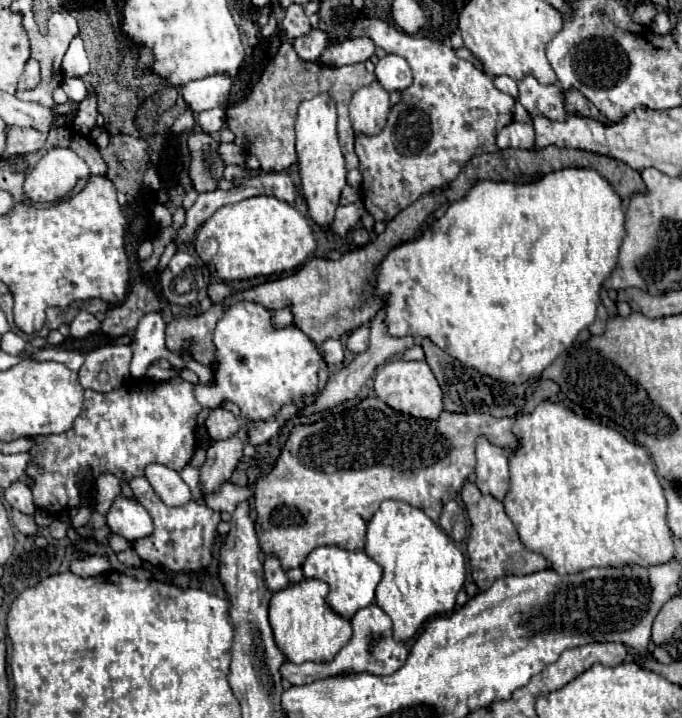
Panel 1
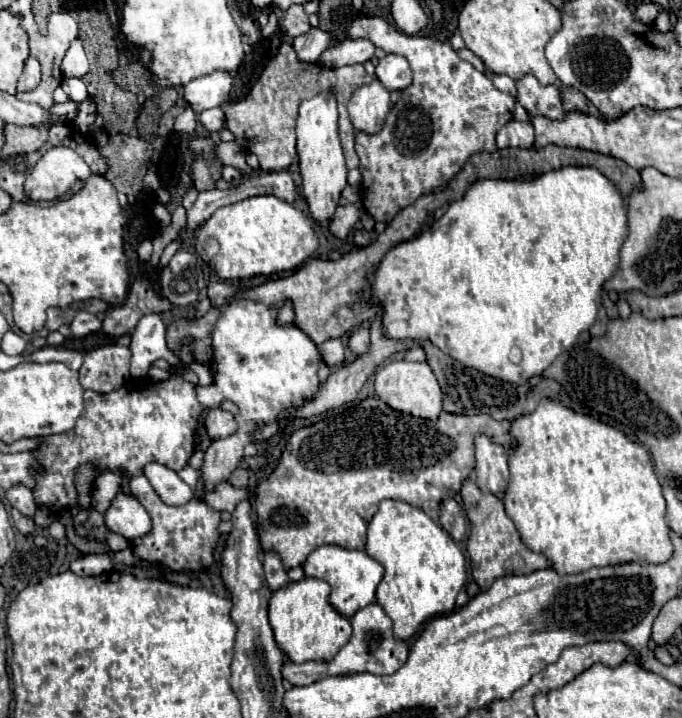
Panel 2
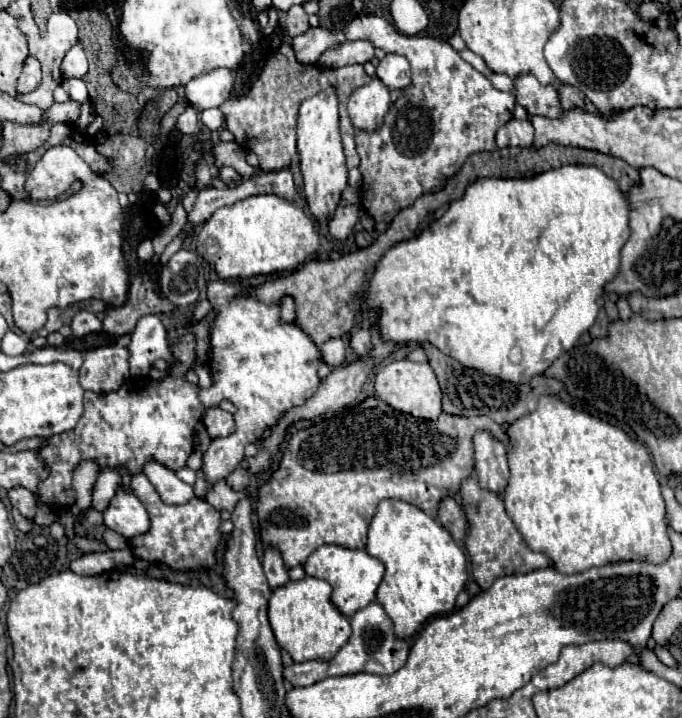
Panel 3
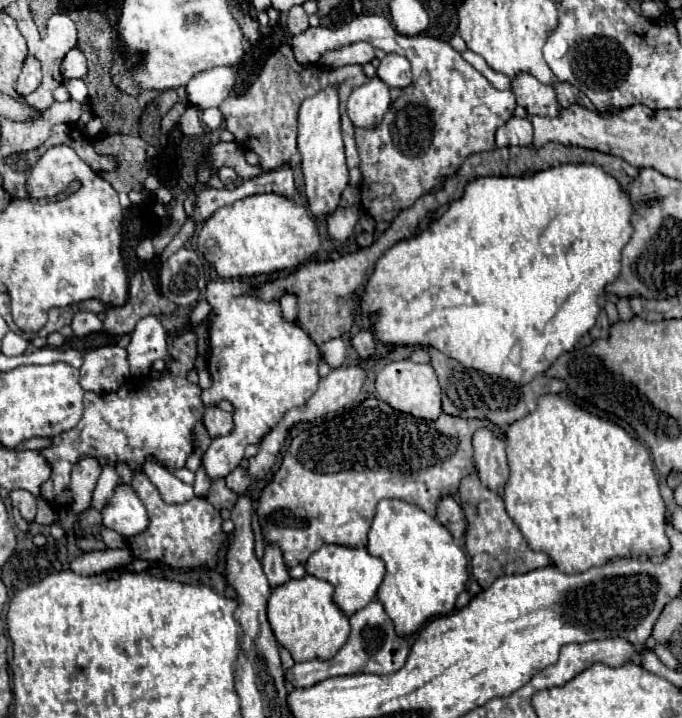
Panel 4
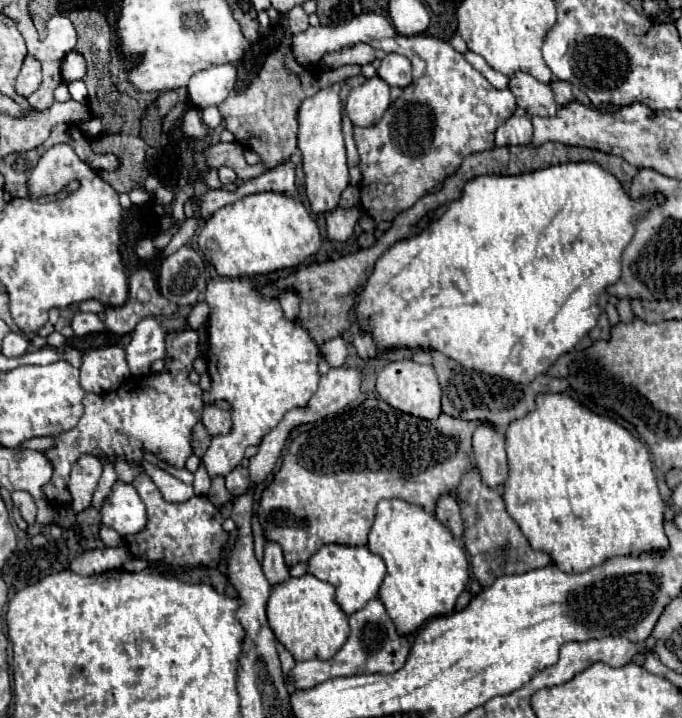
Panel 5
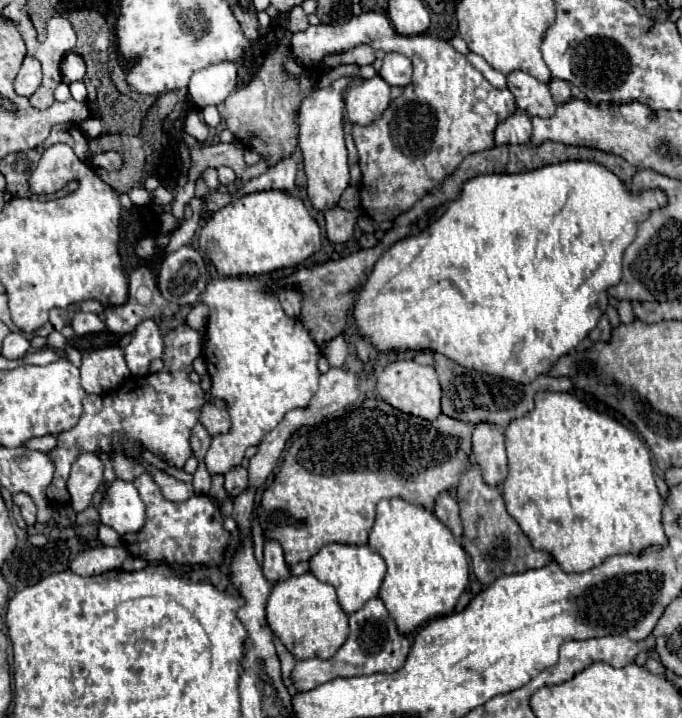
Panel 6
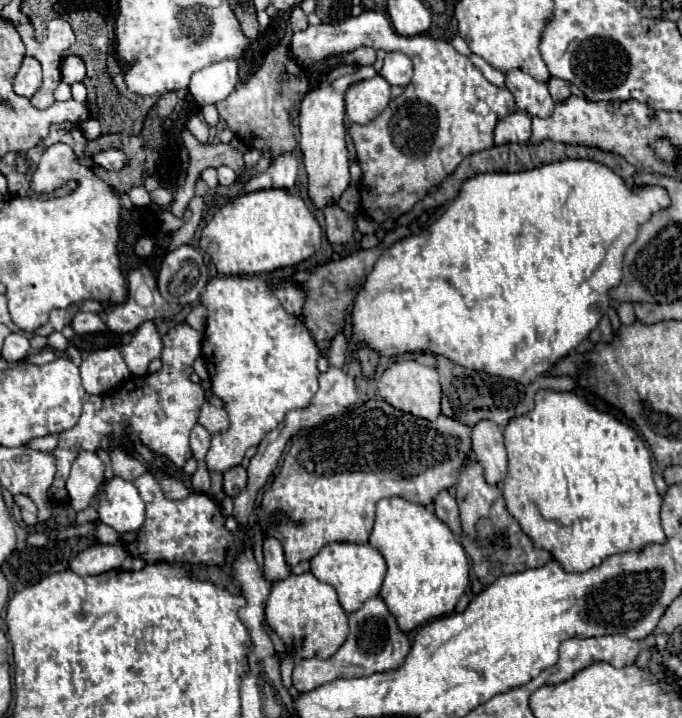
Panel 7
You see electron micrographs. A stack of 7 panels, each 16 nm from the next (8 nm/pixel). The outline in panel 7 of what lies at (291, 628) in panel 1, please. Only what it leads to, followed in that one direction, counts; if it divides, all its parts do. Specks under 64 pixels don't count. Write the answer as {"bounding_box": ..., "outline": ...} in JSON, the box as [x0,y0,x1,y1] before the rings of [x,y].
{"bounding_box":[266,572,348,658],"outline":[[[312,572],[290,574],[284,580],[272,582],[272,592],[266,602],[266,622],[286,646],[302,638],[302,648],[296,650],[298,658],[330,658],[348,636],[348,616],[338,602],[336,590],[320,582]]]}

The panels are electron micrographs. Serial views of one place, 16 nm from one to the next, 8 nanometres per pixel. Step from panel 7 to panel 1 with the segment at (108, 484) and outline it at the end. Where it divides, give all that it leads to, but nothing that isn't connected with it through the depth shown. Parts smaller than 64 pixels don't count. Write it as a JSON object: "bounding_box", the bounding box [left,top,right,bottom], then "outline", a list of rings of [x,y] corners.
{"bounding_box":[106,494,152,540],"outline":[[[120,494],[108,514],[106,514],[106,524],[112,532],[124,536],[126,540],[138,540],[144,538],[152,532],[152,518],[144,510],[144,506],[136,498],[128,498]]]}

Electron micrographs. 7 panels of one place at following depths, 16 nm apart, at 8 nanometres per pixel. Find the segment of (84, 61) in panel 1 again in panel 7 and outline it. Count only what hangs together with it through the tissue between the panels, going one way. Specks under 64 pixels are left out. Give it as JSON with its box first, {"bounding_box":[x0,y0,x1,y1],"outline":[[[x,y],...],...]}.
{"bounding_box":[62,56,86,84],"outline":[[[78,56],[64,58],[64,62],[62,62],[62,80],[66,84],[82,82],[84,76],[86,76],[86,68],[84,68],[84,62]]]}

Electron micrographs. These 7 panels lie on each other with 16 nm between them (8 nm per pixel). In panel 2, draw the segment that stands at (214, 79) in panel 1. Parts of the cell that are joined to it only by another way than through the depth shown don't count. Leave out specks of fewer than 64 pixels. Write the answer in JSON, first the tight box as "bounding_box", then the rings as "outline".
{"bounding_box":[184,72,234,112],"outline":[[[212,72],[208,76],[190,80],[184,86],[184,98],[196,112],[216,108],[228,100],[232,84],[234,76],[230,72]]]}

